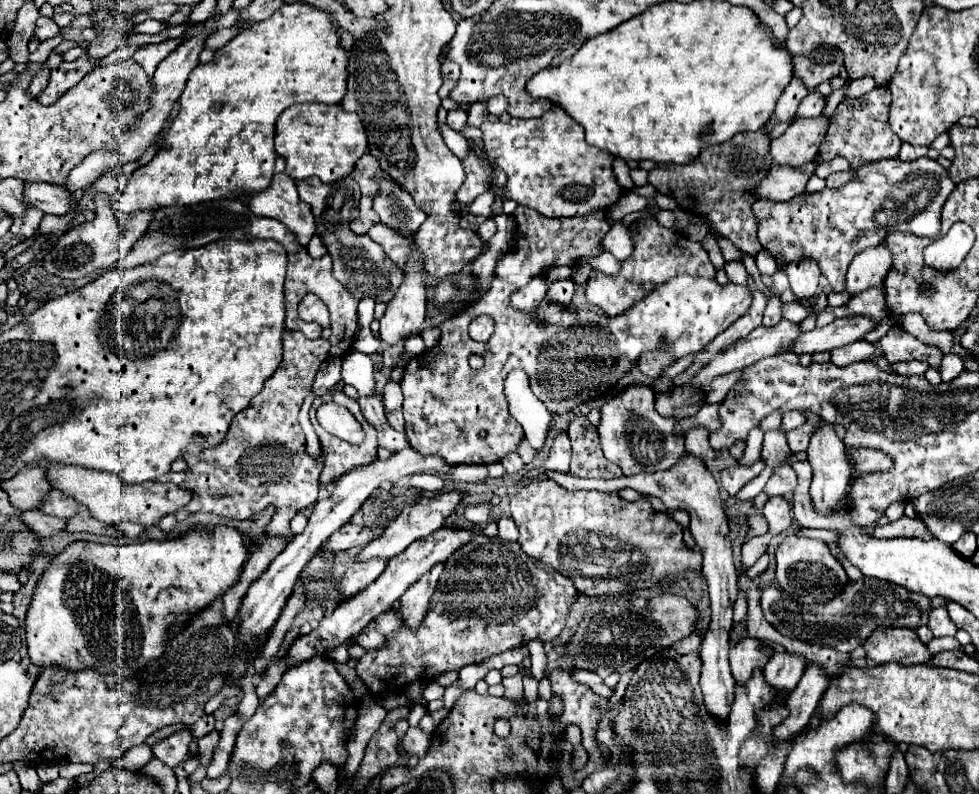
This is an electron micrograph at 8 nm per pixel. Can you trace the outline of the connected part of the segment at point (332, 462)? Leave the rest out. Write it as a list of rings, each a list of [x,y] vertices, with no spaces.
[[[315,400],[313,406],[311,406],[311,424],[315,426],[315,432],[319,436],[321,456],[323,456],[323,462],[325,462],[319,480],[321,480],[321,484],[329,484],[329,482],[335,482],[341,474],[349,472],[351,468],[369,464],[377,458],[377,430],[363,416],[359,416],[359,422],[363,424],[365,434],[367,434],[365,442],[359,444],[359,446],[353,446],[345,440],[339,440],[337,436],[325,432],[315,418],[315,412],[321,406],[321,402],[323,400]]]

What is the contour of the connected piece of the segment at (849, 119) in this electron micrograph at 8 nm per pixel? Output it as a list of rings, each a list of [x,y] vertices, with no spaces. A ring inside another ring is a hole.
[[[887,86],[873,88],[869,94],[861,98],[843,100],[829,120],[825,140],[821,142],[821,148],[819,148],[821,160],[833,160],[837,156],[843,156],[849,160],[851,168],[857,170],[861,164],[869,164],[869,162],[877,162],[885,158],[897,158],[903,142],[889,128],[889,120],[887,120],[889,106],[891,106],[891,96]]]

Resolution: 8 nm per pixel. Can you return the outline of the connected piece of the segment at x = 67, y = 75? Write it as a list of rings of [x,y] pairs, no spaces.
[[[81,56],[75,62],[61,62],[59,68],[51,70],[49,86],[41,92],[39,102],[41,104],[53,104],[53,102],[57,102],[69,88],[73,88],[89,72],[91,72],[91,62],[89,62],[87,56]]]

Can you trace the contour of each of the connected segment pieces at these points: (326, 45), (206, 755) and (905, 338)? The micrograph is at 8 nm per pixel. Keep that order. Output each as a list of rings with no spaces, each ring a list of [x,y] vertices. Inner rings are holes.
[[[303,2],[283,4],[267,20],[241,30],[231,42],[215,52],[211,62],[193,68],[179,98],[179,116],[167,132],[165,148],[161,148],[147,166],[139,166],[129,176],[127,186],[117,196],[117,208],[121,212],[133,212],[153,204],[187,206],[265,190],[273,178],[277,158],[273,138],[279,114],[299,102],[339,104],[347,92],[347,64],[349,52],[341,46],[341,36],[331,16]]]
[[[213,730],[207,736],[199,738],[197,744],[199,744],[199,764],[201,766],[209,766],[213,762],[213,752],[219,746],[219,740],[221,740],[221,736],[219,736],[217,730]]]
[[[893,326],[887,336],[879,340],[881,350],[887,358],[887,362],[909,362],[909,360],[921,360],[927,362],[931,368],[939,370],[943,354],[937,348],[921,344],[915,336],[909,332]]]

